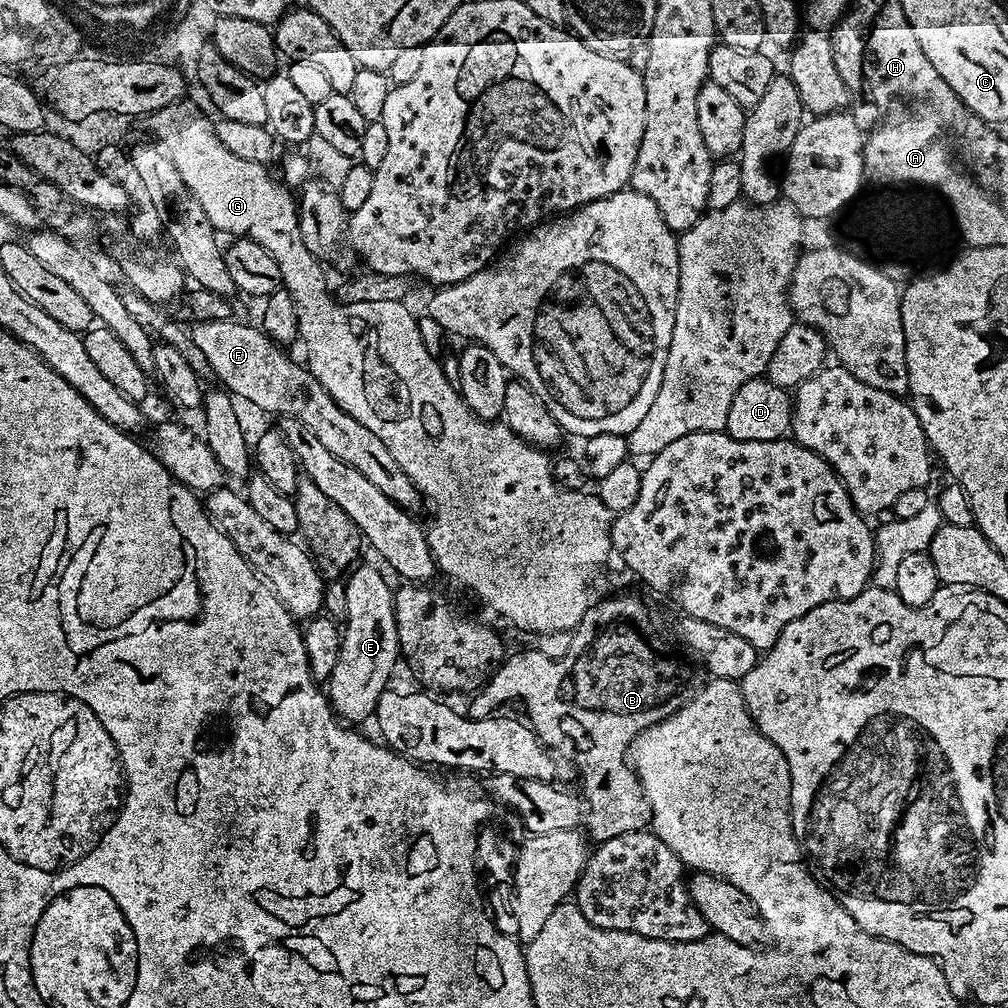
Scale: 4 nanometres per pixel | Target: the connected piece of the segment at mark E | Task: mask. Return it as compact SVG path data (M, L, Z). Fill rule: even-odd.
M361 563L347 573L348 580L343 581L344 586L344 619L340 633L340 653L336 659L334 670L328 675L326 681L326 695L333 712L344 722L364 720L376 711L376 703L385 695L387 680L397 671L396 660L401 659L398 630L396 629L396 609L394 605L394 588L384 581L384 576L376 568Z

